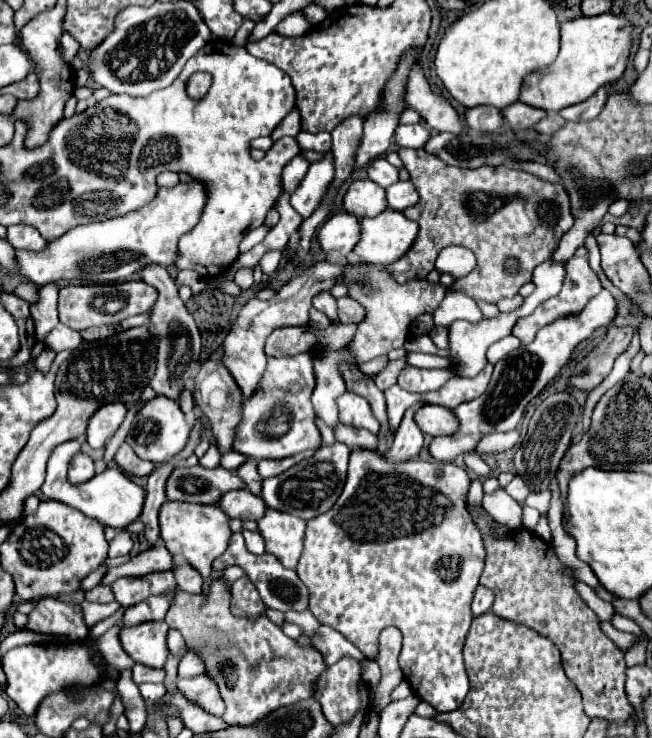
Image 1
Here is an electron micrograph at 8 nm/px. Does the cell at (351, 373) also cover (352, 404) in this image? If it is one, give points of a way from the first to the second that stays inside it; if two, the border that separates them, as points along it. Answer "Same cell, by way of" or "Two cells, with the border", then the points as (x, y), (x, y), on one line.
Two cells, with the border (346, 391), (362, 395), (367, 399), (375, 417), (381, 424), (381, 430), (378, 435)

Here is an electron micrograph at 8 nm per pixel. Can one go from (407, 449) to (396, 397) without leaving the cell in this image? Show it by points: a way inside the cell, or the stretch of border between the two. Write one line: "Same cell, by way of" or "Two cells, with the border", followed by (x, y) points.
Two cells, with the border (394, 432), (399, 428), (405, 411), (422, 398)

